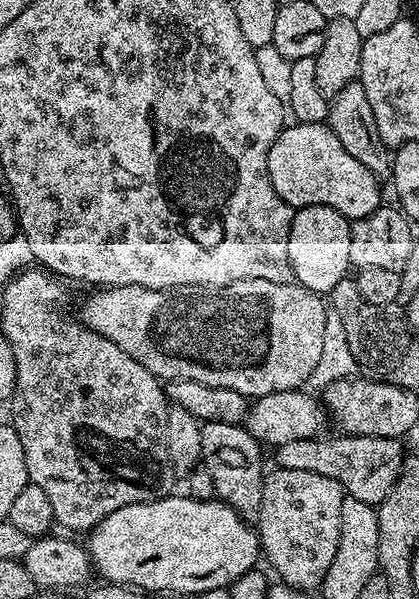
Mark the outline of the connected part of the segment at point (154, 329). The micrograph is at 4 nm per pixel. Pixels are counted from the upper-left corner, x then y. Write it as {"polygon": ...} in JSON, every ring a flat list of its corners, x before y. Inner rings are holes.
{"polygon":[[245,279,232,285,220,285,218,287,187,287,182,291,170,289,150,289,140,285,112,285,99,287,87,297,87,302,77,312,78,320,87,328,97,331,109,343,117,343,129,359,137,359,141,367,158,377,160,382,192,381,193,383,205,383,205,387,229,387,229,391,237,391,242,397,254,399,273,395,277,391,289,391,290,389,303,389,313,375,313,367,317,367,317,359,321,359,321,347,325,347,325,323,329,312,329,305,320,294,306,289,298,283,269,283,269,279]]}

